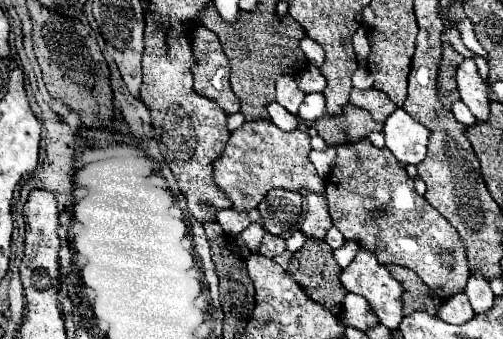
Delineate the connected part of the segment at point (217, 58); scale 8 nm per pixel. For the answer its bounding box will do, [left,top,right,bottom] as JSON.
[192,24,240,114]

